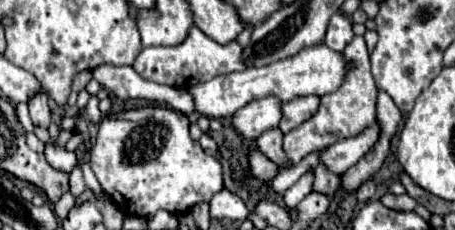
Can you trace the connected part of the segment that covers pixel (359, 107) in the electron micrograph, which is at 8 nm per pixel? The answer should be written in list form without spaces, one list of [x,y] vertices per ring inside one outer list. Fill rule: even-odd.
[[[355,36],[353,42],[349,42],[349,46],[341,54],[343,54],[345,62],[349,64],[349,72],[347,72],[343,84],[335,92],[321,96],[321,104],[319,104],[317,112],[313,114],[313,118],[305,120],[301,126],[283,134],[283,150],[285,150],[285,154],[289,154],[291,166],[299,164],[301,158],[305,158],[309,152],[327,148],[343,138],[355,136],[361,130],[365,130],[369,124],[375,122],[377,86],[375,86],[375,80],[371,74],[369,52],[367,52],[363,36]]]

